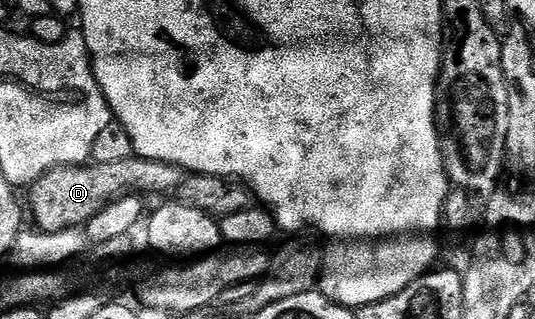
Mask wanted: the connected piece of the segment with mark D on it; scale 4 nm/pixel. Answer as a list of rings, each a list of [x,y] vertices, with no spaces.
[[[136,155],[119,159],[119,163],[63,165],[47,171],[28,186],[27,213],[33,216],[32,224],[43,231],[75,229],[84,226],[104,205],[122,195],[176,194],[186,176],[185,170],[177,165]]]

